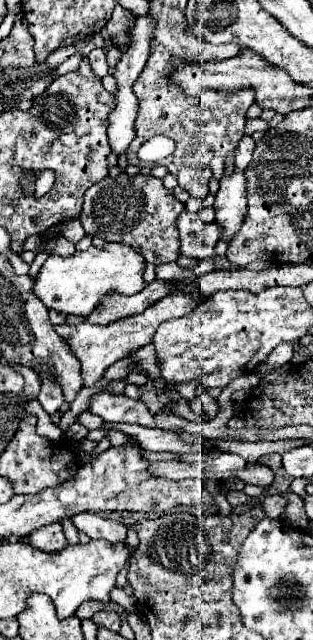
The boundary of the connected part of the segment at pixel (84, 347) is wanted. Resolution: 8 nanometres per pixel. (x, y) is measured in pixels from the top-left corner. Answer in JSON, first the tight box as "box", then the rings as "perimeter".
{"box":[54,292,204,386],"perimeter":[[[174,292],[174,294],[168,294],[162,300],[154,302],[152,306],[148,306],[142,314],[126,316],[126,318],[120,318],[120,320],[106,324],[106,326],[84,322],[76,326],[70,326],[70,324],[55,325],[54,329],[57,334],[60,334],[61,338],[68,340],[69,348],[73,350],[71,352],[79,360],[80,376],[84,380],[84,386],[94,386],[102,378],[102,374],[108,366],[112,366],[116,360],[126,358],[128,354],[134,354],[138,348],[146,346],[148,342],[152,342],[156,328],[164,320],[188,314],[198,304],[198,300],[202,300],[202,298],[204,298],[202,294],[188,296],[188,294],[182,294],[182,292]]]}

